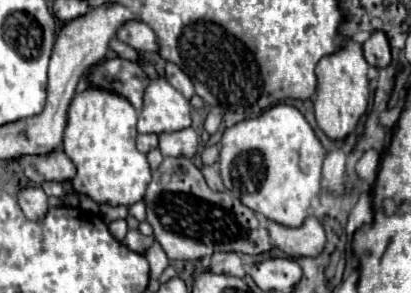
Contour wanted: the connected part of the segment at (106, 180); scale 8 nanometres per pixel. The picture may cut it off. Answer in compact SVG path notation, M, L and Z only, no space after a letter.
M87 88L73 98L63 132L63 150L77 166L71 184L79 194L87 194L97 204L111 206L131 206L145 196L151 168L147 154L135 148L135 126L137 112L123 96Z

